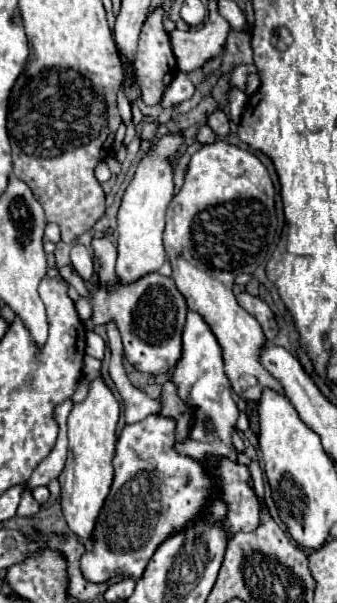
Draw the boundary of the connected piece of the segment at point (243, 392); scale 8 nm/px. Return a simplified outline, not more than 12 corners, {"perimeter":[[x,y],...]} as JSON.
{"perimeter":[[227,140],[191,156],[167,210],[173,280],[245,402],[281,382],[235,276],[265,260],[275,188]]}

